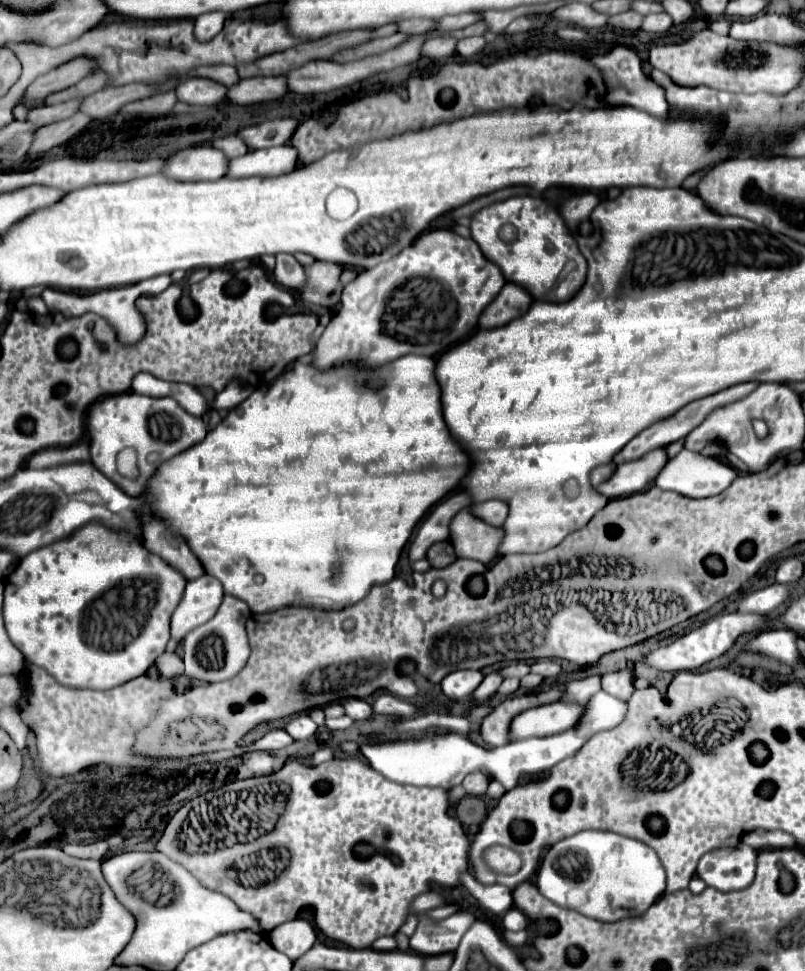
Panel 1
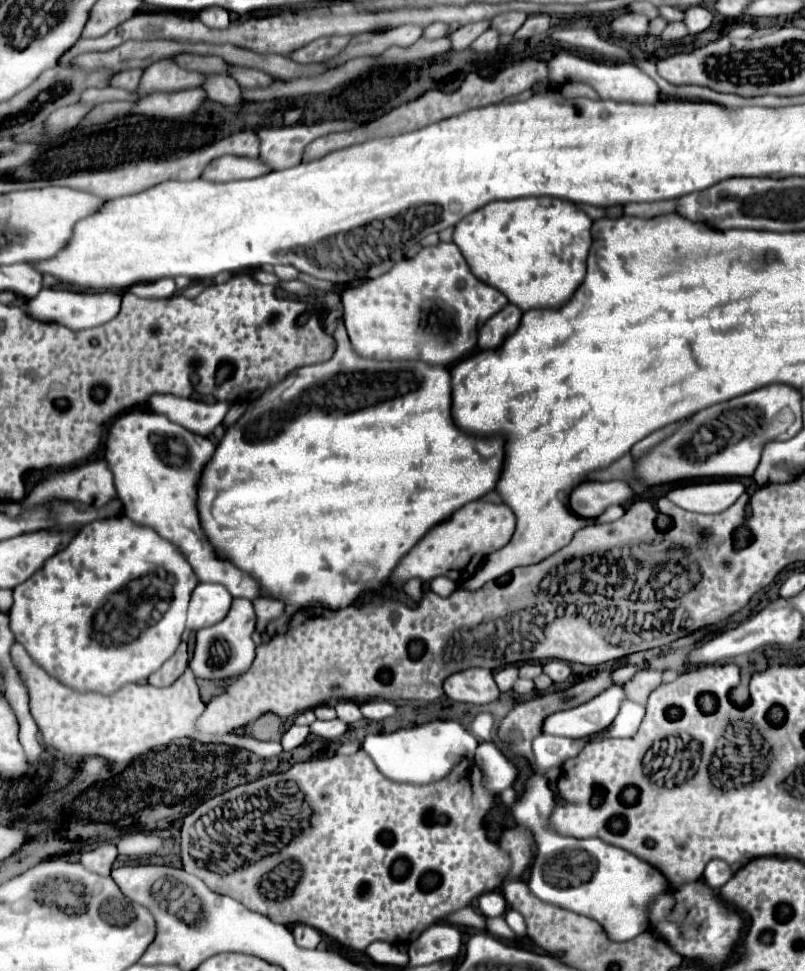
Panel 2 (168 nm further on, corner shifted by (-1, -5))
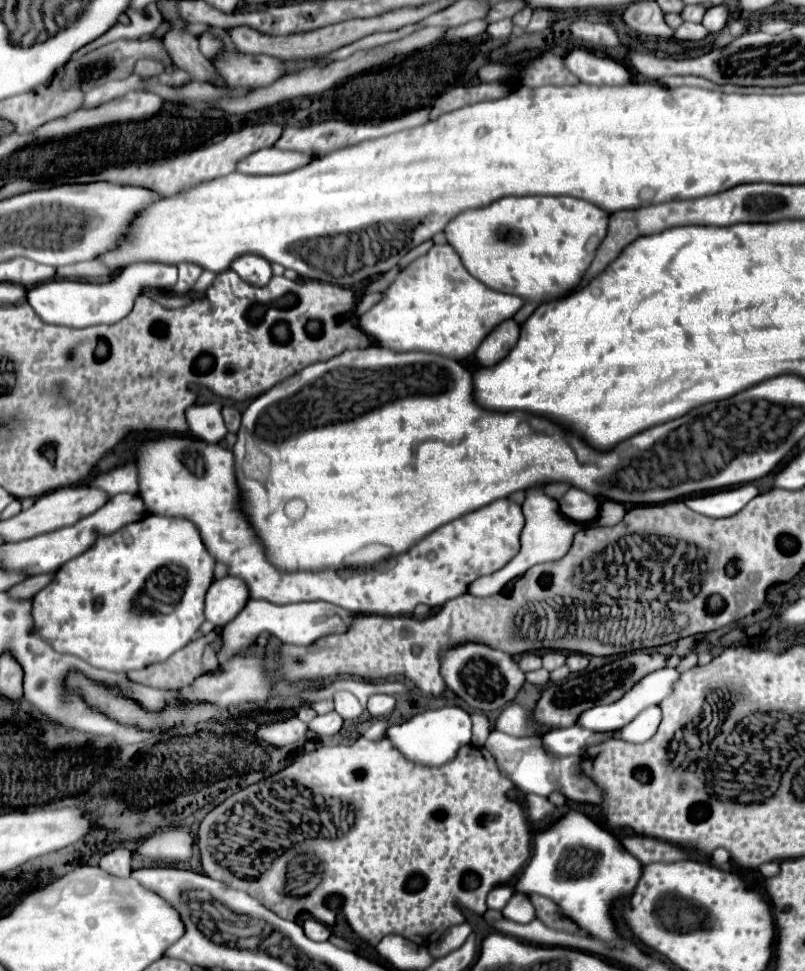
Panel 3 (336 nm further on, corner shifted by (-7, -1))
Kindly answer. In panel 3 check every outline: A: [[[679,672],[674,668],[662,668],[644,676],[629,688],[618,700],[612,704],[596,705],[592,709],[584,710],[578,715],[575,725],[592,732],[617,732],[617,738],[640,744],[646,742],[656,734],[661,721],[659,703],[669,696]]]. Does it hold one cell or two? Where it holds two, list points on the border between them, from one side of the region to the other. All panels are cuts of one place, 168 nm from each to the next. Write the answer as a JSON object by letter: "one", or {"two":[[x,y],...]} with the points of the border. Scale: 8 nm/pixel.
{"A":{"two":[[658,705],[652,704],[645,707],[616,731]]}}

